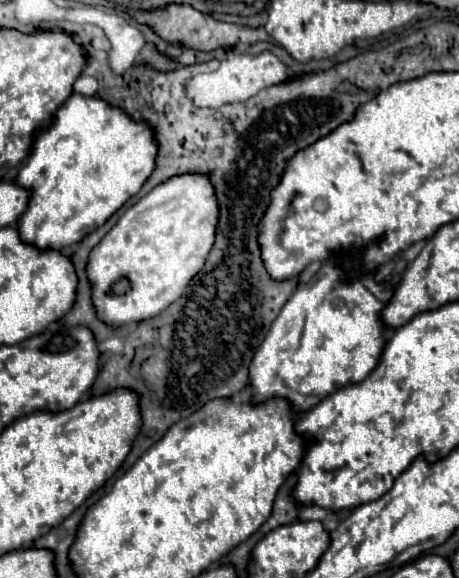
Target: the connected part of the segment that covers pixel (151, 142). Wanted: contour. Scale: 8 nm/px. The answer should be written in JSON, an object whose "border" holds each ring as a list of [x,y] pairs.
{"border":[[[71,94],[67,102],[57,110],[49,128],[41,130],[35,138],[33,152],[27,164],[19,170],[17,182],[31,188],[31,200],[27,212],[19,218],[19,234],[25,242],[37,248],[67,248],[83,240],[89,232],[103,226],[131,196],[135,196],[145,180],[155,170],[155,158],[159,154],[159,142],[155,142],[155,130],[147,122],[137,122],[123,110],[107,106],[103,98],[85,98],[83,94]]]}

